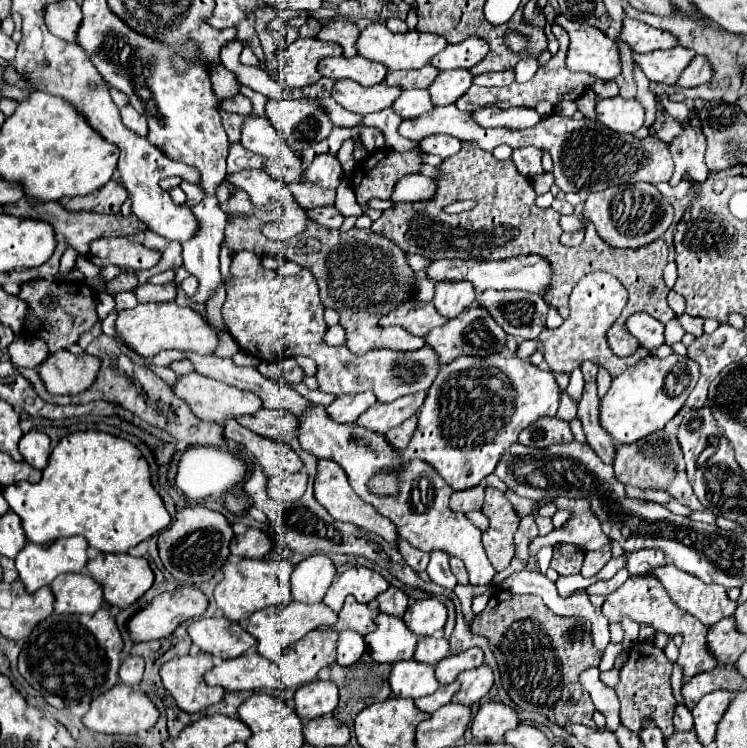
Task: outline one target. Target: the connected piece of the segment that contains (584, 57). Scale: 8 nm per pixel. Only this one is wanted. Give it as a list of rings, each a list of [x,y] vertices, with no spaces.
[[[556,14],[554,22],[570,36],[566,66],[572,72],[588,72],[600,80],[614,80],[620,74],[618,44],[604,32],[588,24],[570,22],[562,14]]]

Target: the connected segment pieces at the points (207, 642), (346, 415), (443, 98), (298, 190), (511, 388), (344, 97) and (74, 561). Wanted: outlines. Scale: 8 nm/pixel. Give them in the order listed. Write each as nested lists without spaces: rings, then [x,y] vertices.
[[[224,616],[198,618],[190,622],[188,634],[202,652],[218,656],[222,660],[238,658],[256,646],[254,636],[250,636],[240,624],[234,624]]]
[[[360,392],[354,396],[342,396],[336,398],[326,406],[328,418],[340,424],[354,424],[354,420],[374,404],[374,392]]]
[[[450,70],[436,76],[436,80],[428,88],[428,94],[434,106],[448,106],[454,104],[470,86],[472,76],[468,70]]]
[[[308,180],[292,182],[288,188],[294,194],[296,202],[306,210],[322,206],[322,204],[334,204],[334,198],[336,198],[334,188],[322,188],[322,186],[316,186],[316,184],[308,182]]]
[[[490,354],[486,358],[476,356],[462,356],[438,370],[438,376],[432,382],[430,398],[426,396],[422,410],[418,414],[418,426],[416,432],[410,438],[410,444],[400,454],[400,464],[390,464],[388,468],[380,468],[372,480],[370,480],[370,492],[376,496],[392,496],[398,494],[400,482],[398,482],[398,470],[404,468],[404,464],[412,462],[414,458],[430,464],[446,482],[452,486],[452,490],[468,490],[478,486],[486,476],[490,476],[498,462],[502,460],[502,454],[510,448],[510,444],[518,442],[518,434],[528,428],[532,422],[544,416],[556,416],[558,400],[560,400],[560,388],[554,380],[554,374],[548,370],[540,370],[532,366],[528,360],[520,360],[516,356],[508,358],[502,354]]]
[[[338,80],[332,88],[332,98],[346,110],[356,112],[360,116],[366,116],[370,112],[380,112],[384,108],[390,108],[390,104],[396,100],[400,88],[390,88],[384,82],[378,86],[362,88],[354,84],[354,80]]]
[[[70,536],[66,540],[56,540],[54,544],[26,544],[24,550],[16,556],[16,570],[20,580],[24,582],[26,592],[36,592],[42,586],[50,586],[50,582],[64,572],[82,572],[86,566],[88,542],[82,536]]]

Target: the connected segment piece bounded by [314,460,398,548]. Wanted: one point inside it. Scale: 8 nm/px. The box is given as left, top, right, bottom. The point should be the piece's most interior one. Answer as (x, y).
(331, 488)

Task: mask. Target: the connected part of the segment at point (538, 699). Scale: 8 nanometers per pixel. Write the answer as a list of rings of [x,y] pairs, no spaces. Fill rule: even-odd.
[[[496,590],[484,612],[474,618],[470,630],[490,642],[498,660],[502,686],[516,708],[542,714],[562,728],[570,724],[596,728],[592,722],[594,704],[578,678],[582,670],[600,664],[602,652],[592,642],[590,624],[580,622],[582,618],[556,616],[544,606],[540,596],[518,596],[508,590]]]

